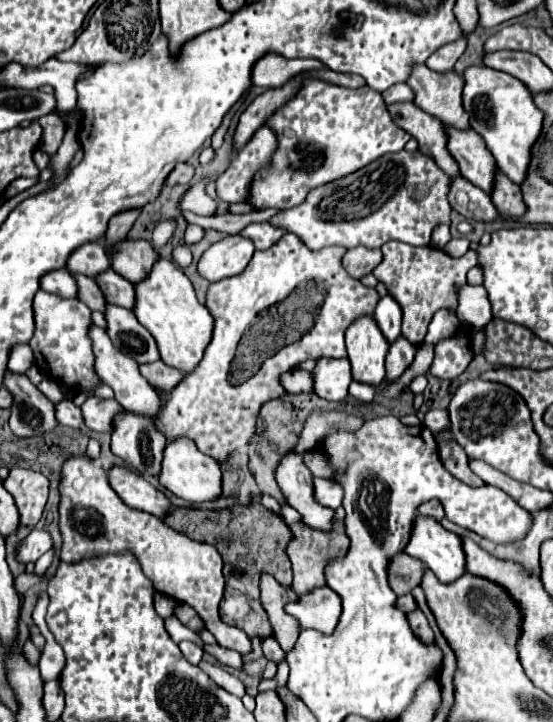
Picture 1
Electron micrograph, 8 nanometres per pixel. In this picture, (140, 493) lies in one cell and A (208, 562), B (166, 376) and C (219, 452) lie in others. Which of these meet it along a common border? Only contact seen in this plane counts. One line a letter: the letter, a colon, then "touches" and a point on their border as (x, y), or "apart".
A: touches (125, 502)
B: apart
C: apart

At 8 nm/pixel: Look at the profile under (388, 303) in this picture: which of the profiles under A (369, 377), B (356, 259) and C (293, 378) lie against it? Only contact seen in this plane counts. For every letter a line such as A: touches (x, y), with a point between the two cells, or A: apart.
A: touches (381, 330)
B: apart
C: apart

